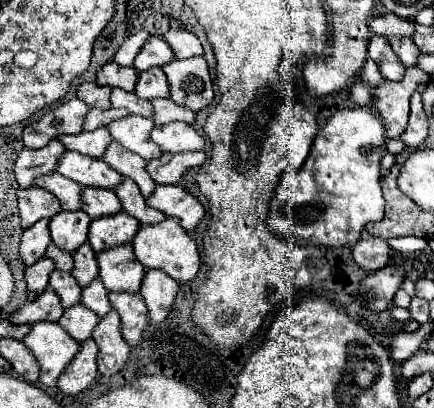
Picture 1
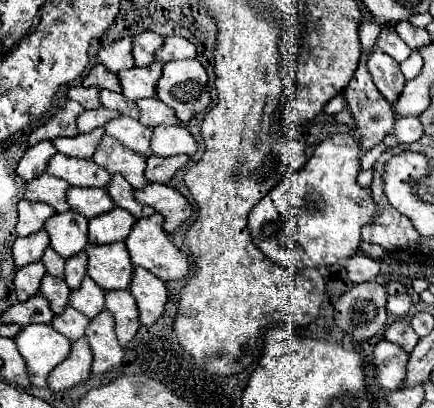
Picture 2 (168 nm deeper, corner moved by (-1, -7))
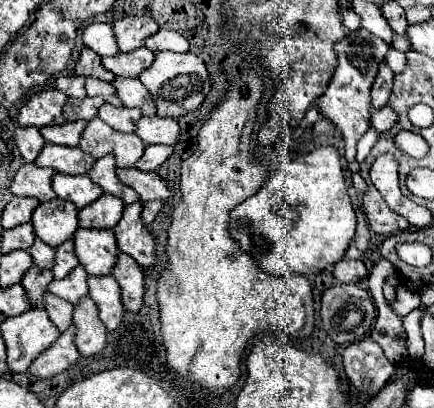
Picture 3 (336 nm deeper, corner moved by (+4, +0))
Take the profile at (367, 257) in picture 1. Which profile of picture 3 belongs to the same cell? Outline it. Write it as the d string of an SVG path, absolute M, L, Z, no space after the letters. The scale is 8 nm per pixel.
M341 259L333 269L333 277L339 283L359 283L367 277L367 267L359 259Z

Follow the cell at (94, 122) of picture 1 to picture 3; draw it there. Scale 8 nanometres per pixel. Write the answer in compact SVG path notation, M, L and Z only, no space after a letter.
M69 97L63 107L63 117L65 117L65 121L77 121L77 119L91 121L103 103L105 101L101 97L85 97L85 99Z

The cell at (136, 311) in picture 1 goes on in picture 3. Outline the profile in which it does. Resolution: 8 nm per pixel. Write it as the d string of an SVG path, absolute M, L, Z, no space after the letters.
M89 275L89 297L95 301L99 309L99 317L105 323L109 331L117 329L123 317L123 307L121 307L121 289L117 281L113 281L113 275Z

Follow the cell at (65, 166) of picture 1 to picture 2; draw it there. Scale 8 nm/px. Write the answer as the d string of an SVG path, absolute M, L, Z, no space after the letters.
M64 154L52 156L46 172L66 180L70 186L80 186L80 188L106 188L112 178L104 168L100 168L92 160L70 158Z

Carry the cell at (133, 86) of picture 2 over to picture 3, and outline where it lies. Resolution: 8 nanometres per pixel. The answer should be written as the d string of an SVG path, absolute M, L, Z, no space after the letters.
M139 47L129 53L117 53L113 57L103 59L103 67L113 71L117 77L139 77L143 69L147 69L153 63L155 55L153 51Z

